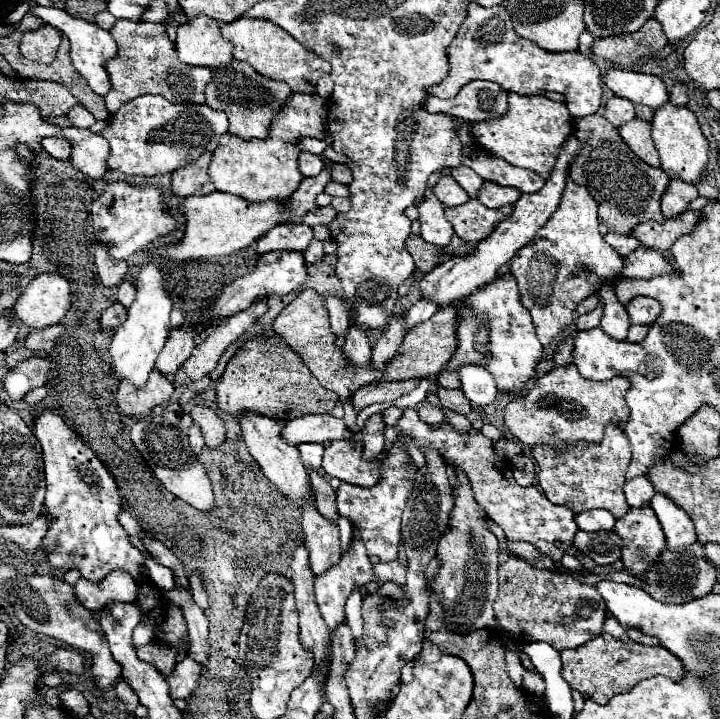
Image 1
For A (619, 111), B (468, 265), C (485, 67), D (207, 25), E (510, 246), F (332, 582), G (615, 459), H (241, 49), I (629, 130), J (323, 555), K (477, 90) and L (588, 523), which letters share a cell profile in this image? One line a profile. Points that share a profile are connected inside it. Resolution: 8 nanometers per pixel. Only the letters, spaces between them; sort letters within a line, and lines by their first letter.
A
B E
C
D
F
G
H
I
J
K
L

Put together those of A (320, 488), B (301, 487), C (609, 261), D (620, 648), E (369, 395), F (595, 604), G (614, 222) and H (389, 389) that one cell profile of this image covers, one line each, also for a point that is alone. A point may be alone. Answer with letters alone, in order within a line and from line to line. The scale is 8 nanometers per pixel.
A
B
C
D
E H
F
G

